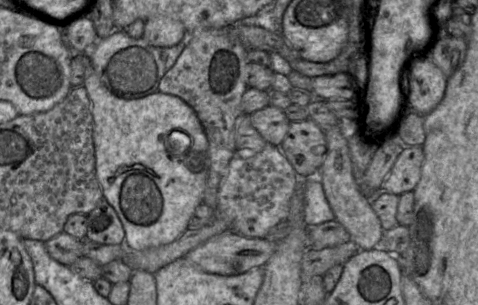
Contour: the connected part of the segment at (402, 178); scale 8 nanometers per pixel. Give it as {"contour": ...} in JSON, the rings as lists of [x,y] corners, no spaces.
{"contour":[[[404,146],[381,190],[398,196],[413,191],[420,181],[423,161],[424,151],[422,146]]]}

